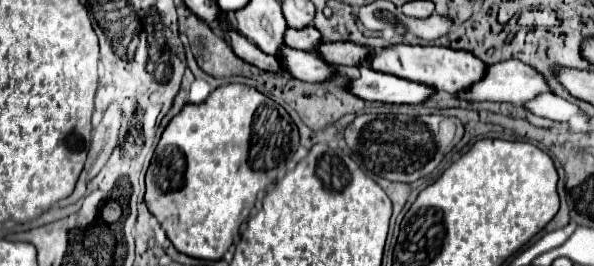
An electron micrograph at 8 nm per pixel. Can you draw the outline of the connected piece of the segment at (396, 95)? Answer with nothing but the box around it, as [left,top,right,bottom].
[349,65,435,103]

